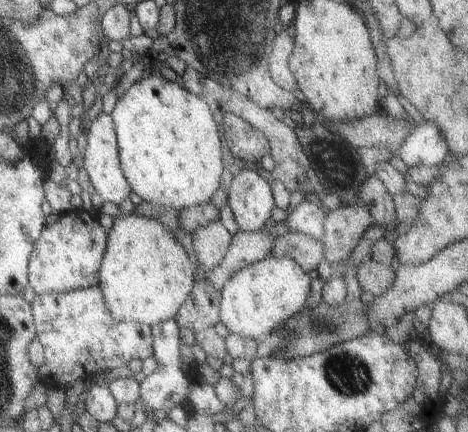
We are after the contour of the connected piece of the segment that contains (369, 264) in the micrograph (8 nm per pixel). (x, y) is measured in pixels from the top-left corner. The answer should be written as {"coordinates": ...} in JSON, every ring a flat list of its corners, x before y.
{"coordinates":[[369,259,359,264,354,271,358,287,376,297,383,294,393,284,394,267]]}

